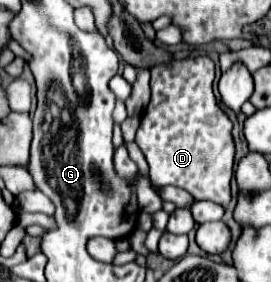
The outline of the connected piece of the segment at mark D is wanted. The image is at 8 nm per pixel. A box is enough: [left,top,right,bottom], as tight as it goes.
[135,55,235,207]

